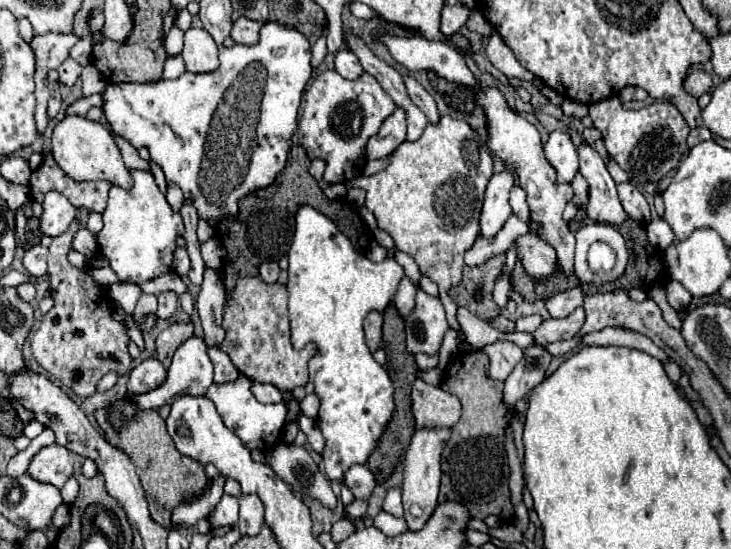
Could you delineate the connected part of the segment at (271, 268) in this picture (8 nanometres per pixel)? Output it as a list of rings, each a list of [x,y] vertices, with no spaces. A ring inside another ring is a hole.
[[[263,262],[261,268],[259,268],[259,276],[261,276],[267,284],[277,282],[277,278],[279,278],[279,264],[277,264],[277,262]]]

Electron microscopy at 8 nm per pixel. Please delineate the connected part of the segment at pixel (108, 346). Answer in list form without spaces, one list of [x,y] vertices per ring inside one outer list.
[[[73,220],[71,226],[67,228],[65,234],[53,238],[53,244],[49,246],[49,294],[53,298],[53,308],[43,316],[41,326],[37,330],[37,334],[31,340],[31,350],[35,360],[49,372],[53,374],[57,380],[61,380],[63,386],[71,388],[73,392],[77,392],[79,396],[91,396],[95,394],[95,386],[97,382],[109,374],[111,370],[115,370],[119,376],[129,374],[131,372],[131,356],[127,350],[129,344],[129,336],[125,326],[113,318],[113,300],[109,296],[109,290],[105,290],[105,286],[101,286],[99,282],[93,280],[91,276],[91,268],[77,268],[73,264],[69,264],[67,254],[73,248],[73,238],[81,228],[81,220]]]

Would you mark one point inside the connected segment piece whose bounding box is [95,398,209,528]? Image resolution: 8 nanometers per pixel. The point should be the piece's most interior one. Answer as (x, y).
(168, 477)

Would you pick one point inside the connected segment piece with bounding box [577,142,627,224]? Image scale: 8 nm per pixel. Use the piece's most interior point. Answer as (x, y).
(604, 206)

